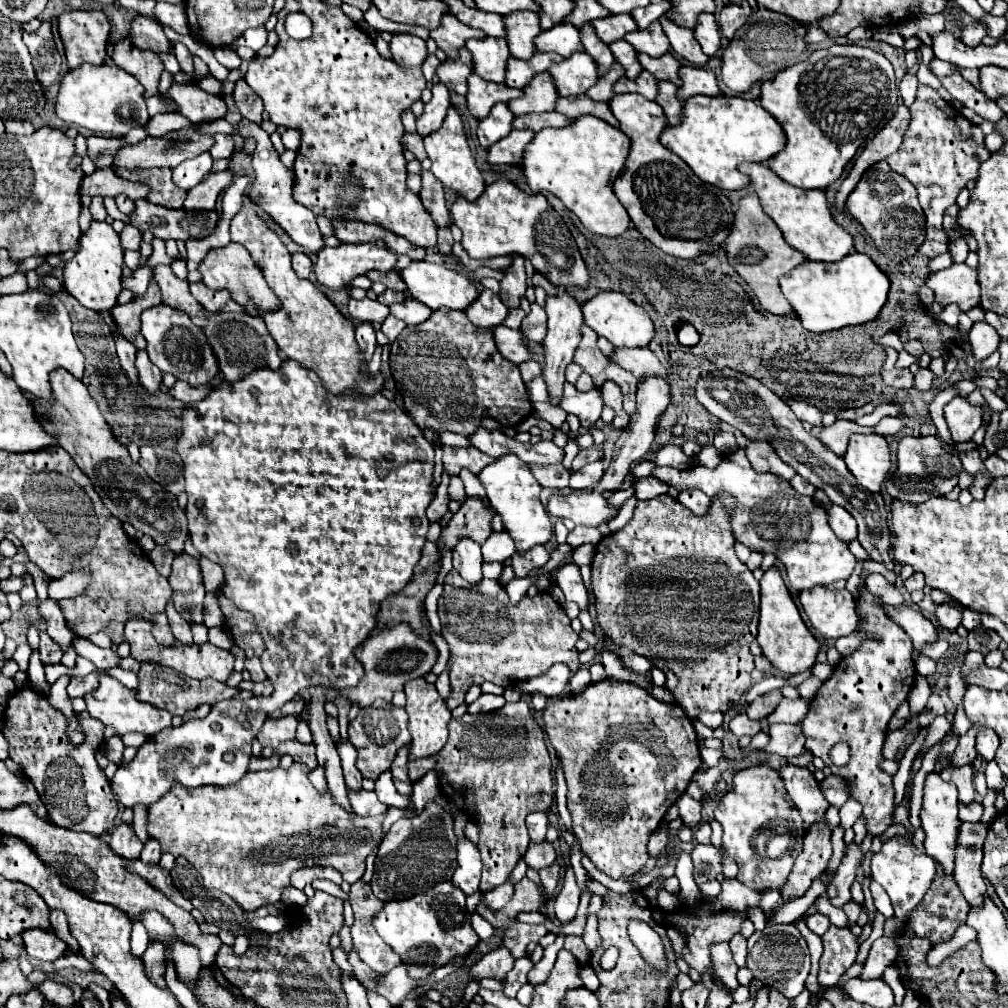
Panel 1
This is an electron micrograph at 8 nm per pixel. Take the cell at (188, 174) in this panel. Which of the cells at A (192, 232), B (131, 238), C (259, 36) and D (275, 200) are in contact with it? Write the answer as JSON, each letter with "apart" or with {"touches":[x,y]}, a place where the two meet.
{"A":"apart","B":"apart","C":"apart","D":"apart"}

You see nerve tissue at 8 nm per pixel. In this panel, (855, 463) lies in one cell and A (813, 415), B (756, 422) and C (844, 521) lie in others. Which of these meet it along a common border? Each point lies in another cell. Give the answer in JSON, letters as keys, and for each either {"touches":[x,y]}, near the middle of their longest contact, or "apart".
{"A":"apart","B":{"touches":[856,480]},"C":"apart"}

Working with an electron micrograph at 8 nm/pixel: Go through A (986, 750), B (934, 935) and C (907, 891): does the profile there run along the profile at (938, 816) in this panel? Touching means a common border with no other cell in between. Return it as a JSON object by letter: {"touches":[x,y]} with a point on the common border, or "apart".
{"A":"apart","B":{"touches":[942,874]},"C":{"touches":[932,859]}}

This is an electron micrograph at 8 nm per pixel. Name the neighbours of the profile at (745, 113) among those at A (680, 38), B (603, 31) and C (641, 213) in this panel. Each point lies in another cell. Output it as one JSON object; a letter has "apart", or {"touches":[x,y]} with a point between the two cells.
{"A":"apart","B":"apart","C":{"touches":[685,162]}}

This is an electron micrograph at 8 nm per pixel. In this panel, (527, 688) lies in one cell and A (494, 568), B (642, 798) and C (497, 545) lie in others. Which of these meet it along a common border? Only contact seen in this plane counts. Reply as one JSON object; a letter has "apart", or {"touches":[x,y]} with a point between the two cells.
{"A":"apart","B":{"touches":[557,698]},"C":"apart"}

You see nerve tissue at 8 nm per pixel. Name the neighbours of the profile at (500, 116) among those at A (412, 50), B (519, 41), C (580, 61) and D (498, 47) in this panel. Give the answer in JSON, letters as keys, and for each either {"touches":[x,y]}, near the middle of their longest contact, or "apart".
{"A":"apart","B":"apart","C":"apart","D":"apart"}

